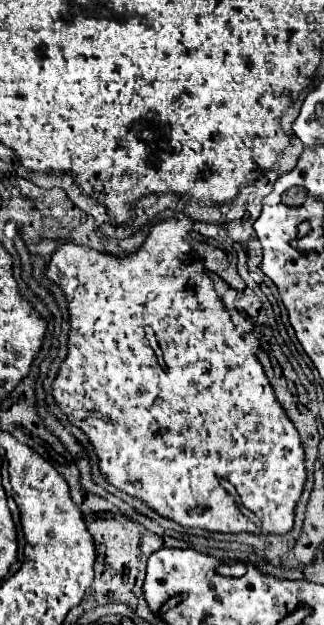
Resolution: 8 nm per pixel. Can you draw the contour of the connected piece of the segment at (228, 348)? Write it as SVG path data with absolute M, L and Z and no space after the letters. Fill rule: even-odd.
M188 217L160 219L152 225L146 241L136 251L132 251L124 257L116 257L112 253L96 251L96 249L76 245L76 243L62 243L56 247L56 251L52 253L52 257L44 269L44 277L50 283L58 285L68 301L70 331L68 331L68 355L62 361L56 379L52 381L52 395L56 399L56 405L60 407L60 411L64 415L68 415L70 423L76 425L92 443L92 447L98 455L100 473L104 475L104 479L110 485L114 485L116 489L146 503L160 517L166 517L182 527L198 527L198 529L206 529L212 533L284 535L294 527L294 509L296 509L298 499L302 497L302 489L306 483L302 441L300 441L300 435L298 435L294 423L288 419L284 407L278 403L274 389L272 389L260 361L256 359L254 351L246 345L242 335L236 331L236 327L224 307L224 301L220 297L220 285L218 285L224 281L216 273L208 273L194 265L196 263L196 259L192 257L194 249L190 247L190 239L188 239L190 225L192 225L192 221ZM144 325L150 325L156 331L158 345L162 347L162 353L164 353L164 367L156 361L156 353L146 339ZM226 485L232 485L232 489L236 489L236 495L238 495L236 501L234 501L234 493L230 493Z

